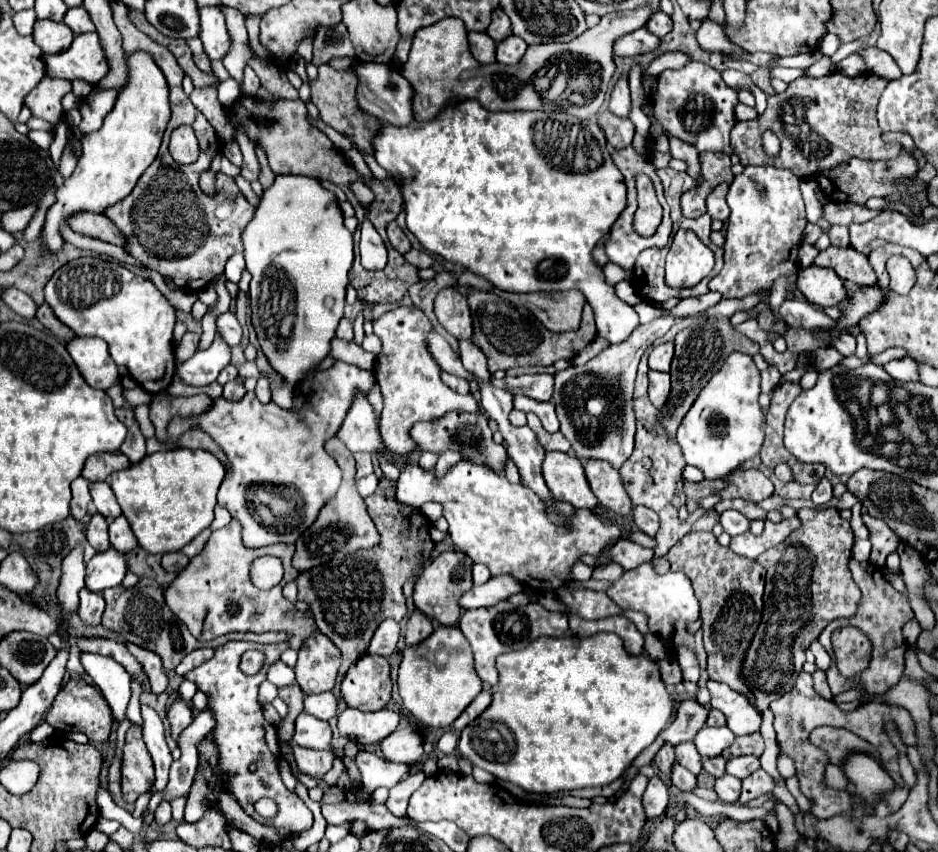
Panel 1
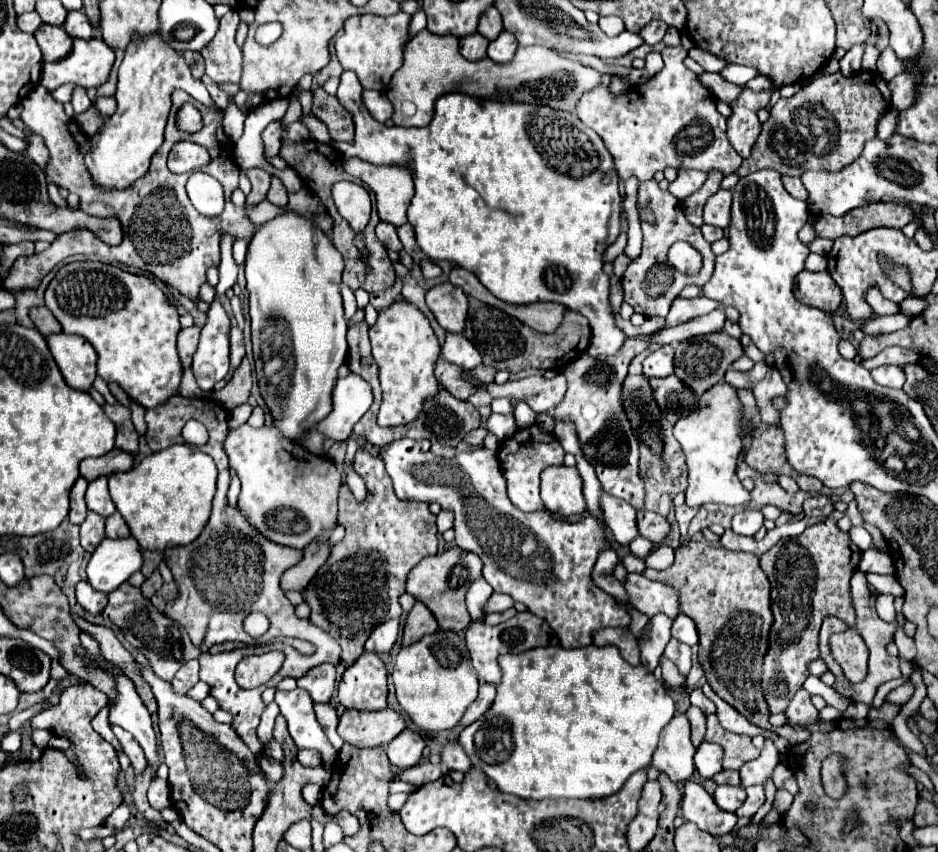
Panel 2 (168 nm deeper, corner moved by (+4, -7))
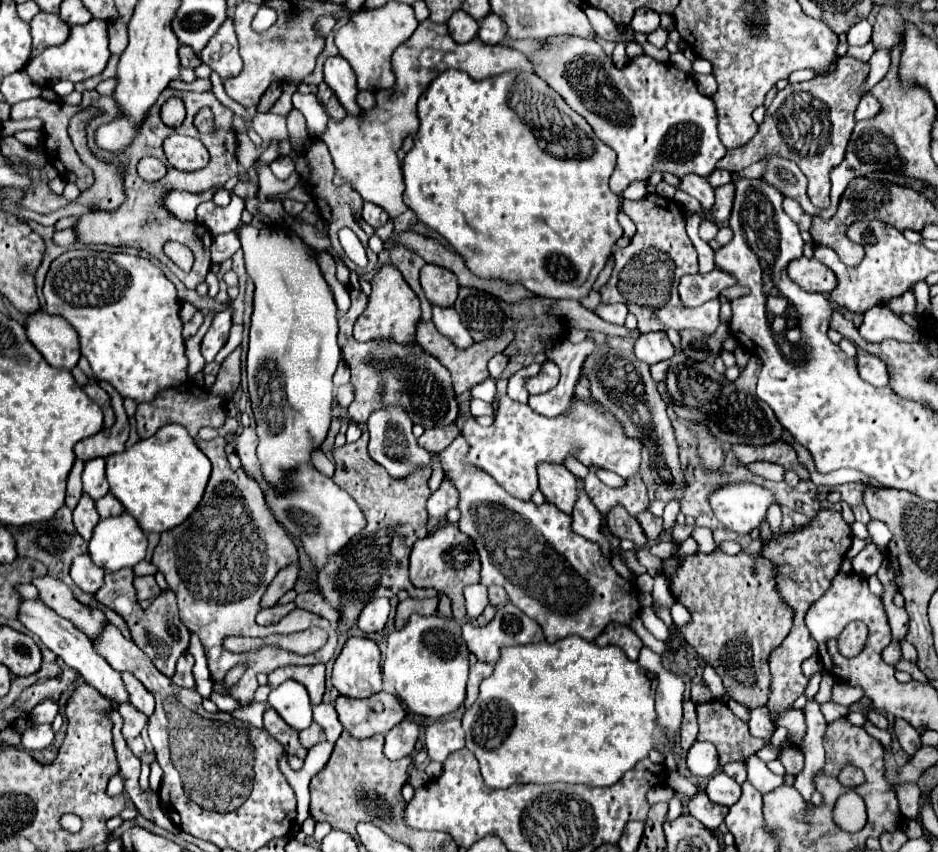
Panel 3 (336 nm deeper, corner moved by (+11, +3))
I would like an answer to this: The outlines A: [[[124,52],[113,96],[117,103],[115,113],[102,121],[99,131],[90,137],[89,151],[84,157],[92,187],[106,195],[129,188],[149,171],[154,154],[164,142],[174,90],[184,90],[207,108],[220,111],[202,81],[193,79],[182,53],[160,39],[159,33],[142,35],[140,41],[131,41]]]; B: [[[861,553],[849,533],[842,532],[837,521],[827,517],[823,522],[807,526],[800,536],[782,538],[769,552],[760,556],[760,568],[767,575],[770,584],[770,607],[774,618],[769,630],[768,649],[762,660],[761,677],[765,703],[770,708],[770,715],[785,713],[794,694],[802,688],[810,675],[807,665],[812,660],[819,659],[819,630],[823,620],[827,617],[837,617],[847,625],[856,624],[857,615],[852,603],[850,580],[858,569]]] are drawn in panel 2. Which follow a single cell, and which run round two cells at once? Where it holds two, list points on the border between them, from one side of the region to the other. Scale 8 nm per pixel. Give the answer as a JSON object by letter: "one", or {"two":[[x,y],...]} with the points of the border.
{"A":"one","B":"one"}

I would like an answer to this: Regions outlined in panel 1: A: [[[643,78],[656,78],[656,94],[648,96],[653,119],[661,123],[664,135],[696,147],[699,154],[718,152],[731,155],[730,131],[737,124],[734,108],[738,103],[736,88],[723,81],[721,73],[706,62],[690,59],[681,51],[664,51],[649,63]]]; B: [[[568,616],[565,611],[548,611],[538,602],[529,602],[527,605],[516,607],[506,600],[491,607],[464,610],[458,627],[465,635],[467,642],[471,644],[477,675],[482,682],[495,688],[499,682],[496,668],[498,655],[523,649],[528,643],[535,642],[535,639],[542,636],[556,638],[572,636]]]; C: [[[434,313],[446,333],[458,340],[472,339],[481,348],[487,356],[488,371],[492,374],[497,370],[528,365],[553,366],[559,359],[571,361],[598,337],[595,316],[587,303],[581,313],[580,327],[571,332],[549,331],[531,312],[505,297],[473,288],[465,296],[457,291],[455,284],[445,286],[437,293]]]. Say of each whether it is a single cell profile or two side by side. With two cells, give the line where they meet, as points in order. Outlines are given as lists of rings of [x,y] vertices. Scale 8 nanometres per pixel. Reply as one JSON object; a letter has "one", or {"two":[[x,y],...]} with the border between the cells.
{"A":{"two":[[689,57],[683,66],[664,70],[656,78]]},"B":"one","C":{"two":[[466,296],[471,317],[472,338]]}}

